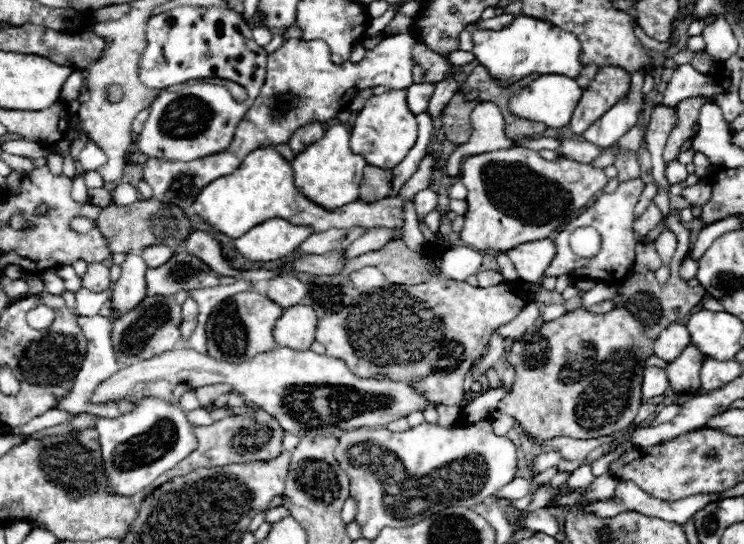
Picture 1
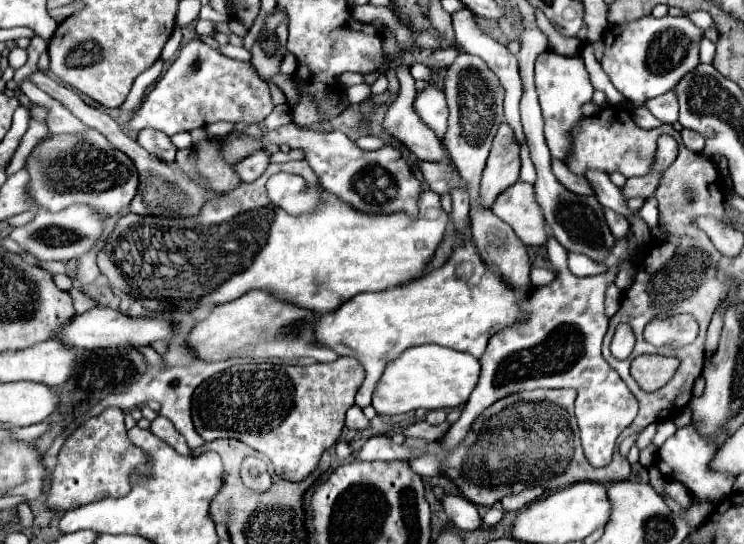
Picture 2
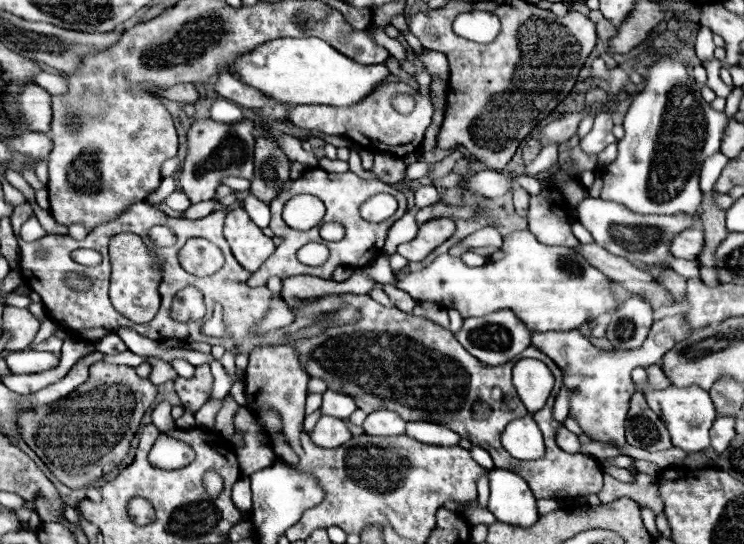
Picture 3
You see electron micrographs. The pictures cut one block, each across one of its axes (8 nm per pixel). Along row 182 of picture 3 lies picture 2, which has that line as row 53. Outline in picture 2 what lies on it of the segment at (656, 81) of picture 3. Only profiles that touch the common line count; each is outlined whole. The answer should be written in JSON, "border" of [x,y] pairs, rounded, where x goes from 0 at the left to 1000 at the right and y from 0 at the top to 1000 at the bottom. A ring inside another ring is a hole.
{"border":[[[863,29],[847,44],[820,48],[812,59],[812,103],[806,110],[825,162],[849,191],[863,195],[868,184],[903,165],[911,147],[941,118],[938,77],[944,55],[922,29]]]}

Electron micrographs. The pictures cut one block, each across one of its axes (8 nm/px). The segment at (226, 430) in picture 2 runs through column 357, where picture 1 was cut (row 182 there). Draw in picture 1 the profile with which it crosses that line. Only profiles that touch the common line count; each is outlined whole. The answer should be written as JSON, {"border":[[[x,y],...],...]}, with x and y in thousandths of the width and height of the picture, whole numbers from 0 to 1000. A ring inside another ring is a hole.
{"border":[[[492,305],[487,338],[484,338],[484,371],[500,375],[522,364],[527,349],[527,313],[505,309],[505,305]]]}

